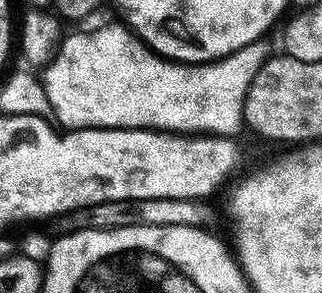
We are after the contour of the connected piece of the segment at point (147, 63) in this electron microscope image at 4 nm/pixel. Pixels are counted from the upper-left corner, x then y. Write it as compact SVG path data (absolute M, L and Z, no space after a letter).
M114 22L93 33L72 31L60 43L54 60L42 69L41 79L58 123L67 130L150 128L156 132L235 138L239 128L244 127L243 107L249 86L253 78L257 78L257 70L261 70L263 63L269 59L267 43L266 39L254 40L241 50L220 60L211 60L208 64L182 64L179 60L166 60L164 56L158 56L126 23Z

